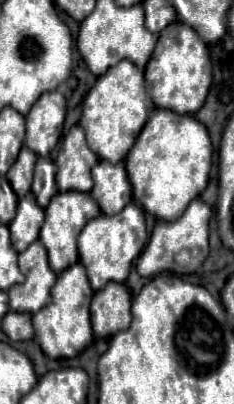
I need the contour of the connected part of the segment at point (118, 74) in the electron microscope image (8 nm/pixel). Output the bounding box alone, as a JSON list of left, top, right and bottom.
[79,60,153,162]

